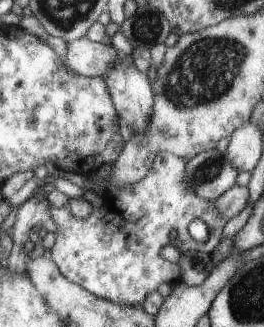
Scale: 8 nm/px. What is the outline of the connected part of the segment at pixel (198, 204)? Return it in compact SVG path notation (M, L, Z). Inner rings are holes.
M168 151L160 152L155 160L152 161L152 166L148 169L148 173L144 175L144 177L140 177L140 181L136 181L134 185L118 185L118 187L108 187L108 181L112 179L112 167L109 165L102 165L98 169L96 169L90 177L88 177L88 185L90 185L90 191L92 195L101 196L103 202L100 207L92 208L91 214L83 220L74 217L74 215L70 214L70 211L66 206L58 209L50 208L49 214L50 217L54 220L54 223L58 226L58 233L55 235L55 242L50 252L50 260L54 262L54 265L59 269L59 272L62 274L64 279L67 279L72 284L76 284L77 286L83 287L86 291L93 293L95 296L106 298L107 300L122 304L122 305L138 305L143 302L144 297L148 295L151 291L156 290L159 283L169 283L172 285L174 282L179 281L179 277L182 276L182 270L179 268L177 263L170 263L170 261L164 260L158 256L158 251L162 249L164 245L173 245L174 247L178 247L180 251L180 255L187 254L190 250L193 252L202 252L203 254L209 255L211 251L215 248L215 245L220 241L222 227L228 220L223 219L223 215L219 213L218 209L216 209L215 201L208 201L207 199L201 198L196 191L192 191L190 189L190 185L186 183L186 175L185 167L187 162L180 157L176 157L175 154L168 153ZM195 217L198 217L200 221L203 221L206 224L208 231L208 239L206 241L196 241L189 234L186 227L188 227L188 223L192 221Z

